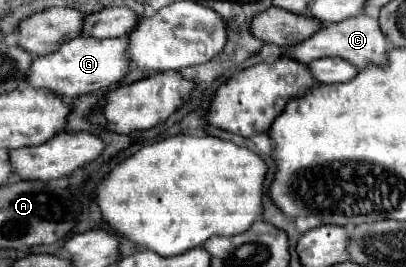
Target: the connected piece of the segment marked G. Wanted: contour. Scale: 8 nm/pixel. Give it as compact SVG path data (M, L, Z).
M78 37L62 43L62 47L50 55L34 57L30 71L26 75L26 85L44 87L48 91L58 91L66 99L76 99L80 95L110 87L118 83L128 73L126 59L126 39L88 39Z

